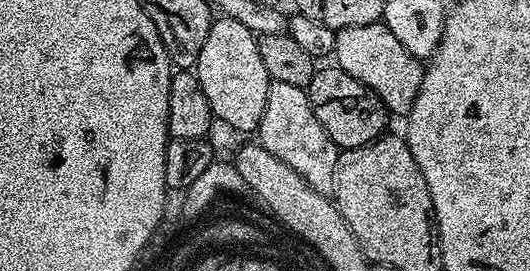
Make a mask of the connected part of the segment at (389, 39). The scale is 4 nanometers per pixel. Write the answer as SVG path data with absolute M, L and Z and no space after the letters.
M383 22L366 26L346 26L335 33L336 41L332 48L336 51L335 67L340 68L350 78L358 78L362 86L366 86L393 117L407 117L414 106L414 98L418 98L425 65L421 57L410 54Z

